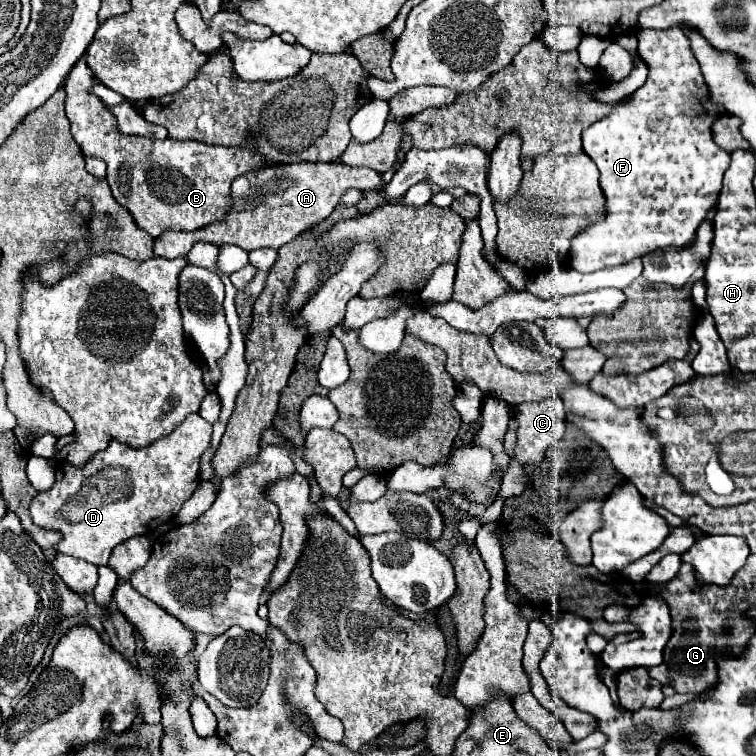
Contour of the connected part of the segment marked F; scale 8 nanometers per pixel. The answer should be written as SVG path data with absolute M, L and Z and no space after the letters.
M643 29L643 33L637 33L637 39L641 59L649 65L645 85L633 93L633 103L629 107L615 109L603 117L603 121L583 131L583 151L601 173L601 189L607 197L609 215L605 221L587 227L573 239L569 265L579 273L623 265L667 245L685 247L695 237L697 227L707 219L707 213L717 205L721 181L729 167L729 153L711 139L711 125L723 115L723 109L711 105L699 63L691 53L683 29Z

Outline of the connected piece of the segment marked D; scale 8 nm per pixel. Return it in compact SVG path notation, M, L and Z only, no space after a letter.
M191 413L171 435L151 443L149 447L133 449L111 441L111 445L103 453L95 455L83 469L55 463L55 485L49 491L37 493L31 503L33 523L63 533L63 541L57 545L59 553L89 561L93 565L107 565L111 551L119 543L143 533L151 535L159 525L171 521L179 513L181 505L195 493L201 485L201 455L211 449L211 435L213 427L199 413Z

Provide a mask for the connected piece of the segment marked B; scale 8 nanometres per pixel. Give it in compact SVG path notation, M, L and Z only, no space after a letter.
M83 55L65 81L65 109L71 121L71 133L83 155L99 157L107 163L107 183L113 197L133 213L135 223L151 237L159 237L165 229L193 231L223 219L229 209L231 181L265 165L253 147L219 147L197 141L157 141L139 135L123 135L117 129L115 115L91 91L95 83L95 73L89 69Z

